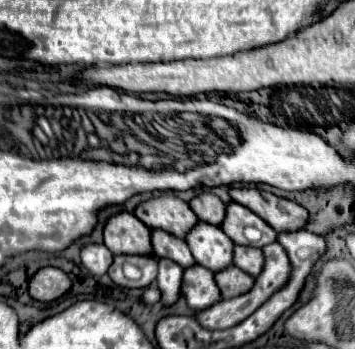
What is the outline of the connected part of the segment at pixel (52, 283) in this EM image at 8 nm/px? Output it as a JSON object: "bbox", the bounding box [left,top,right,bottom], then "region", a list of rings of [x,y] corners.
{"bbox":[29,267,71,303],"region":[[[43,267],[29,281],[29,295],[35,301],[43,303],[63,297],[69,289],[71,289],[71,279],[57,267]]]}

